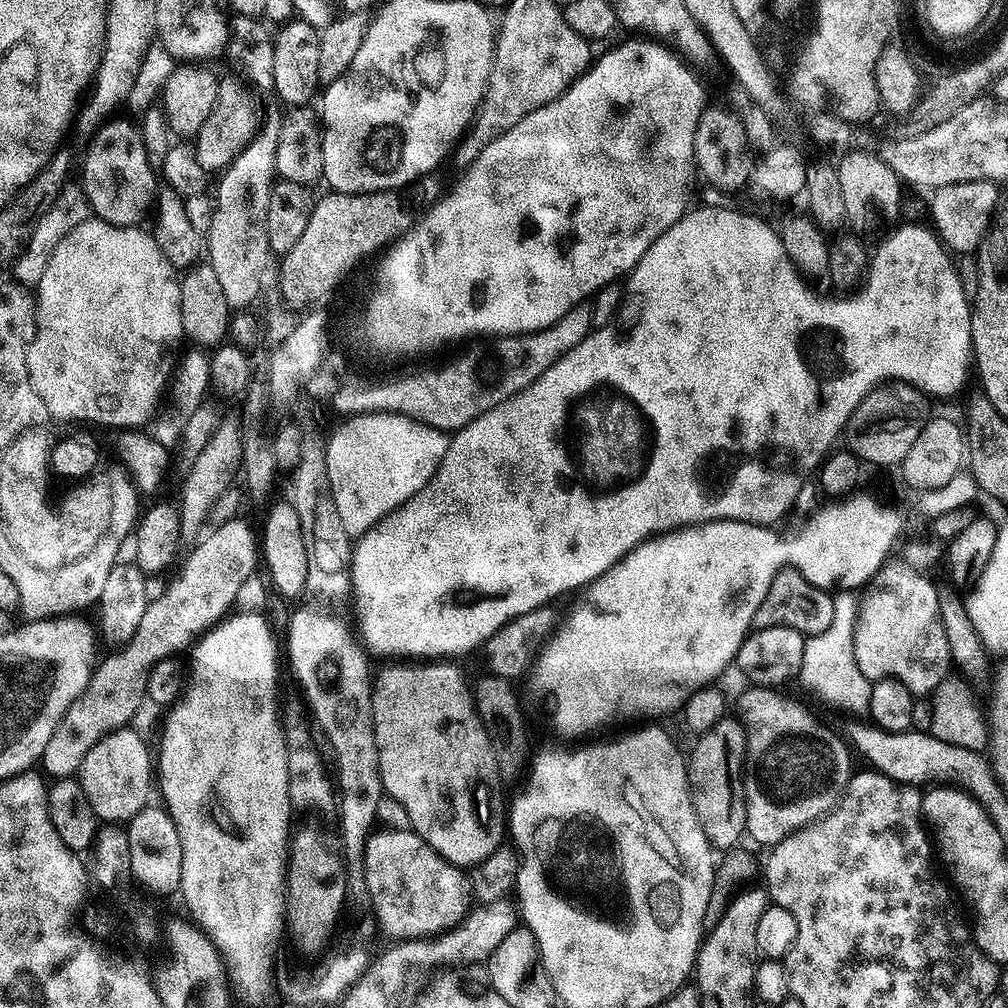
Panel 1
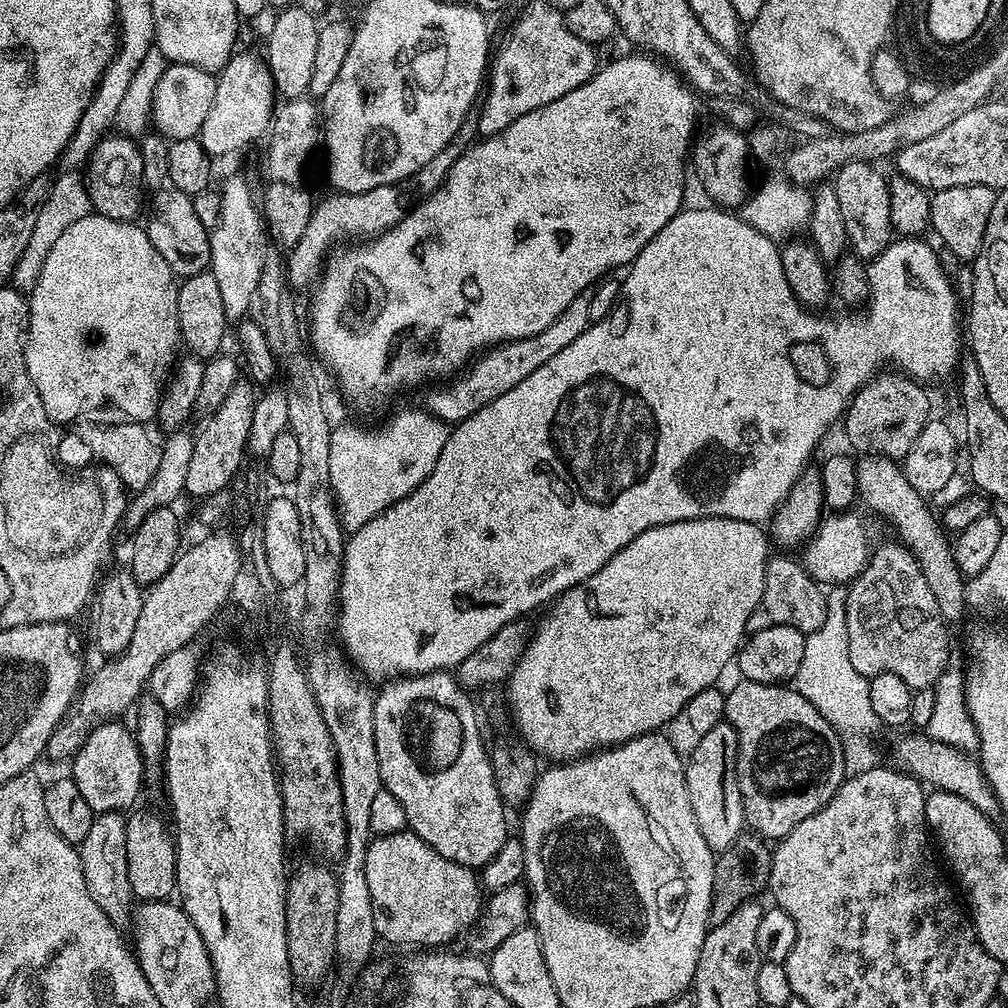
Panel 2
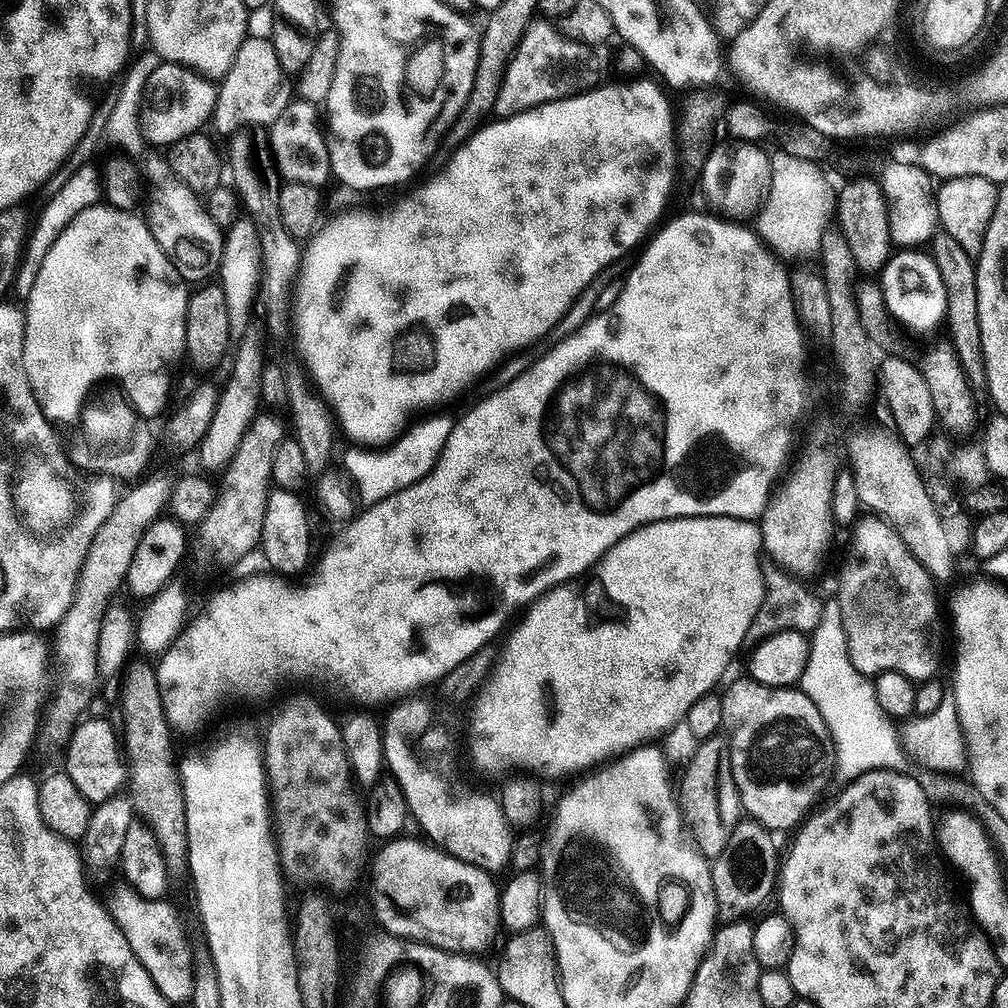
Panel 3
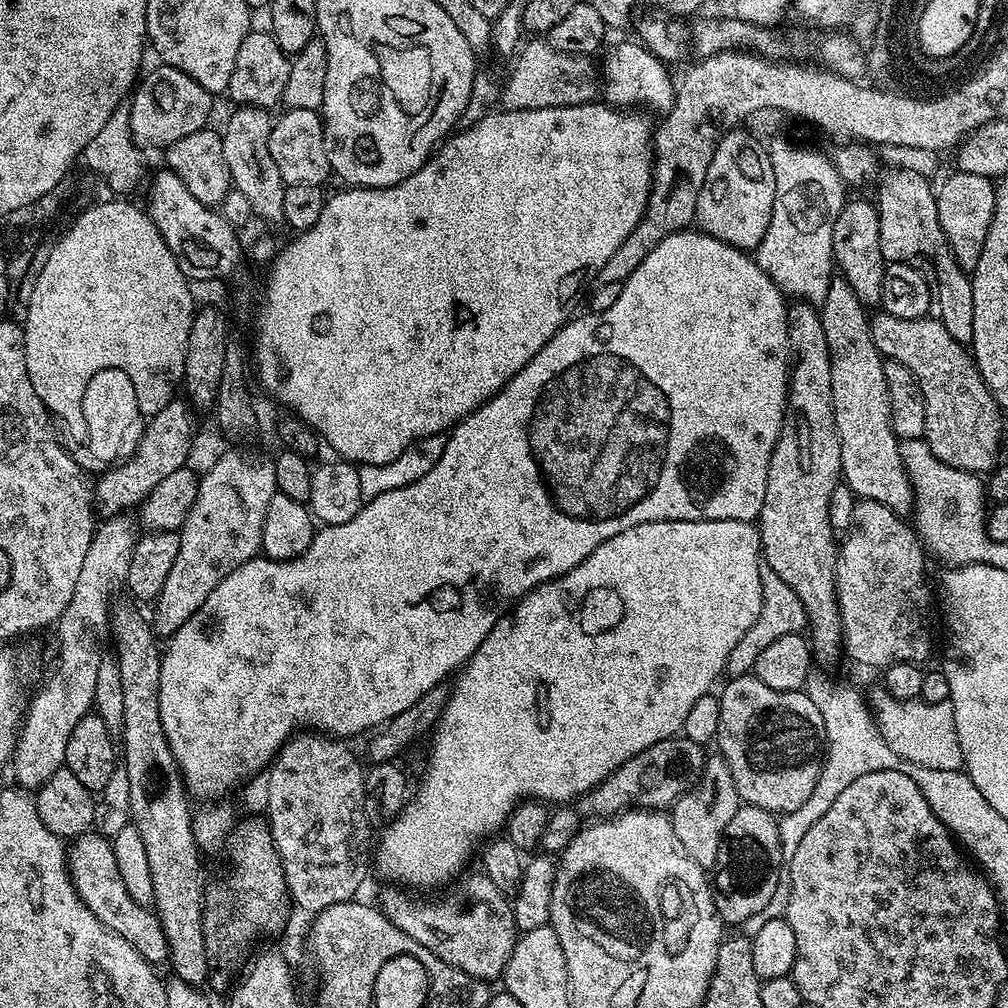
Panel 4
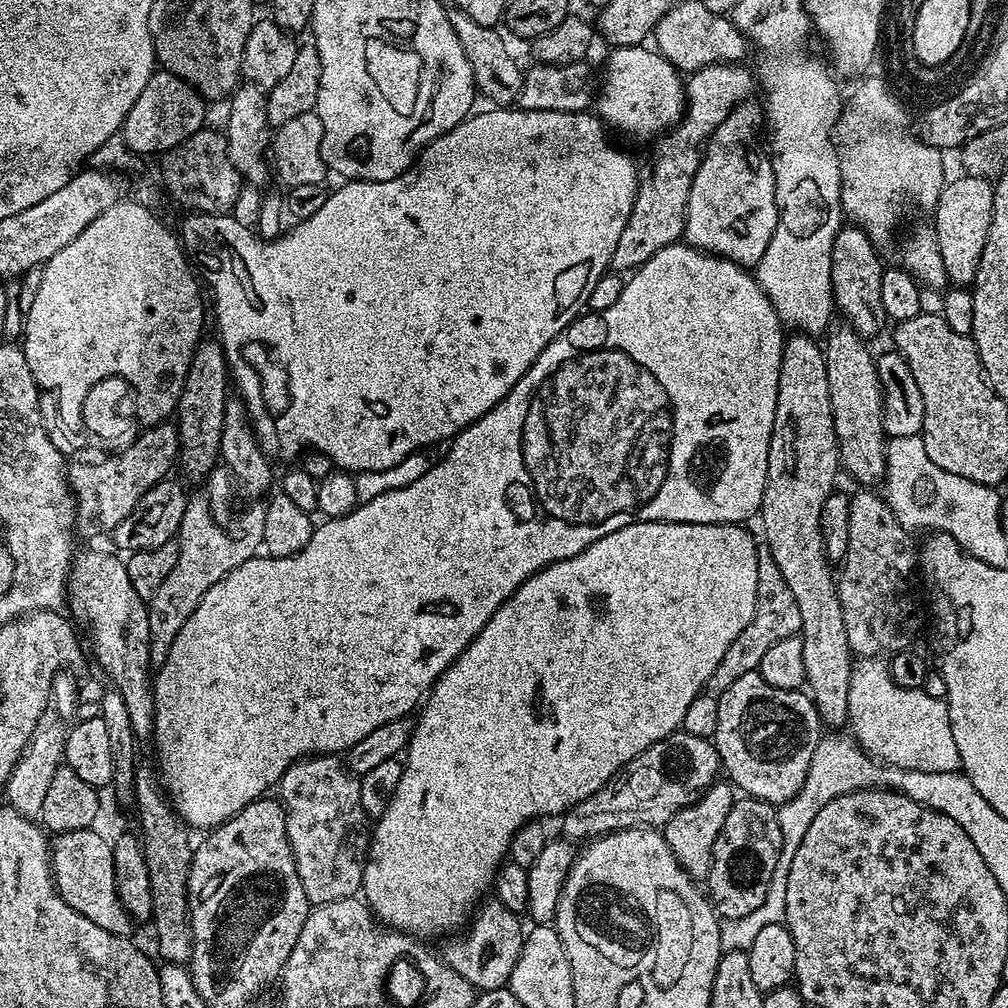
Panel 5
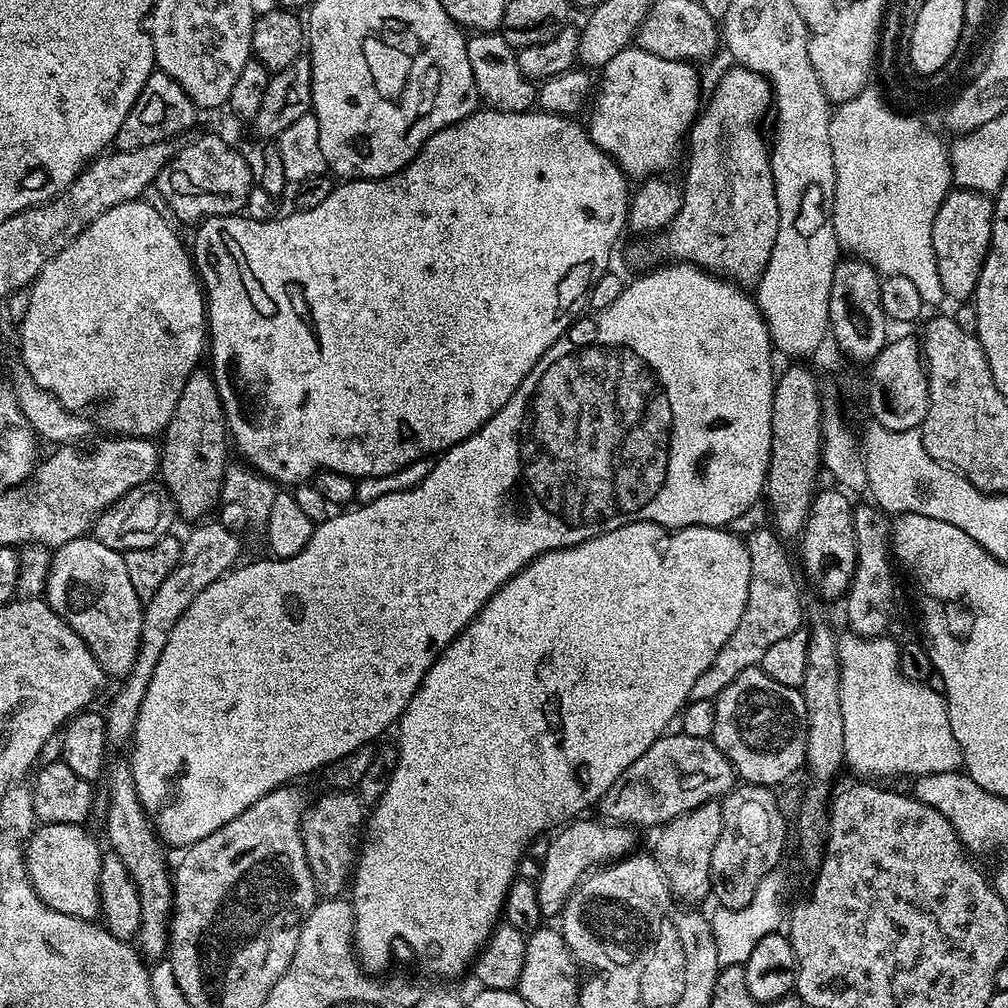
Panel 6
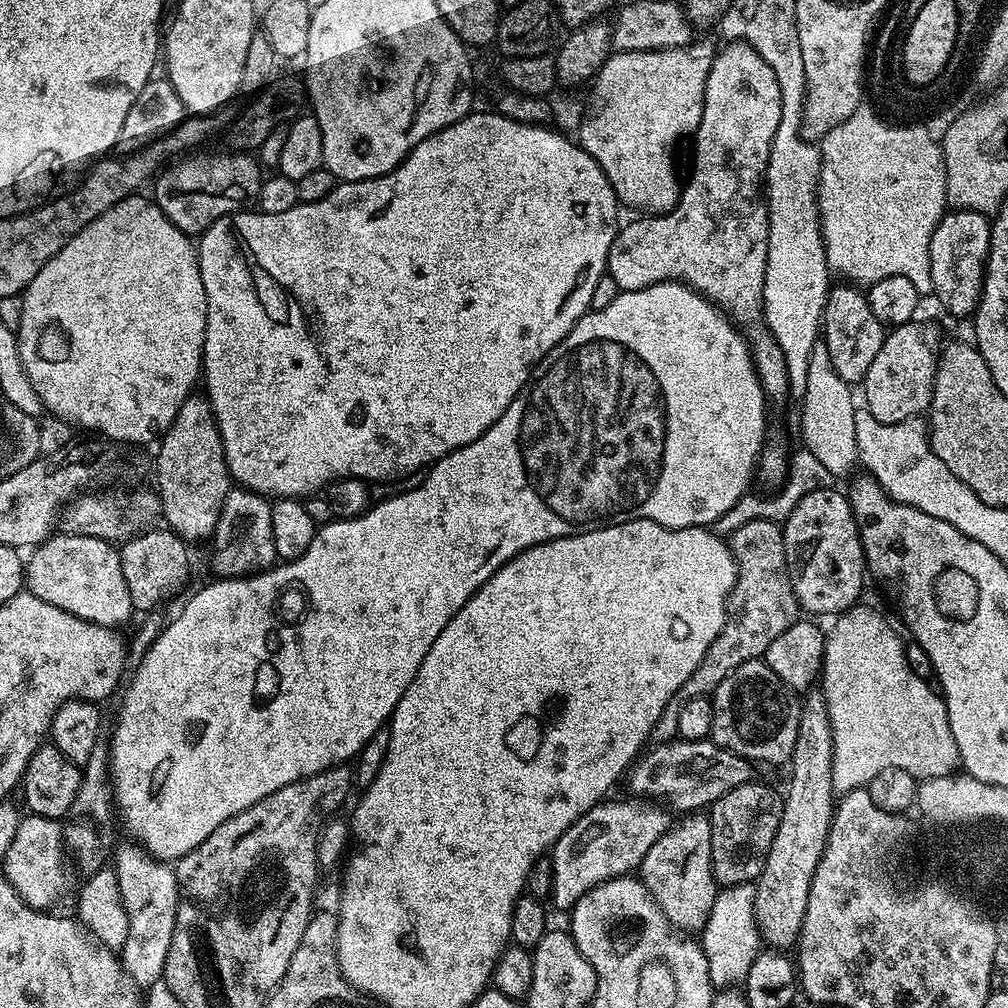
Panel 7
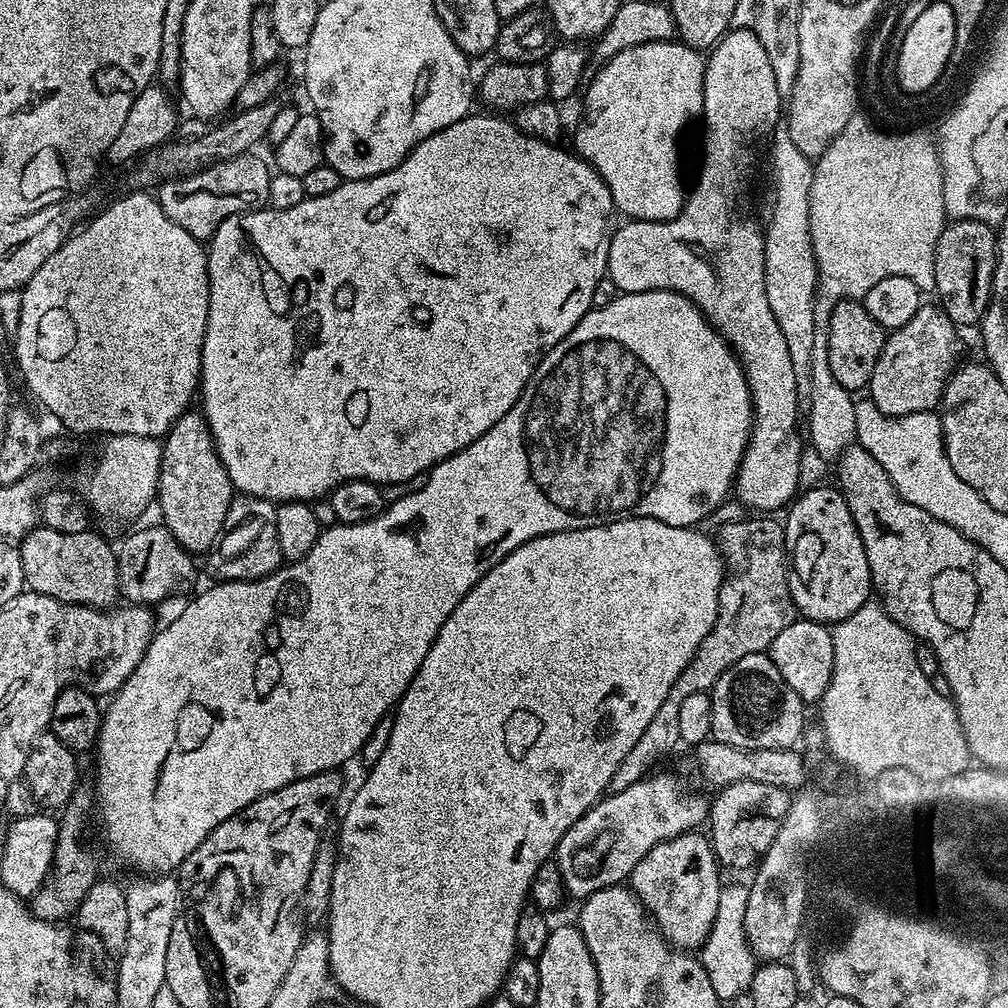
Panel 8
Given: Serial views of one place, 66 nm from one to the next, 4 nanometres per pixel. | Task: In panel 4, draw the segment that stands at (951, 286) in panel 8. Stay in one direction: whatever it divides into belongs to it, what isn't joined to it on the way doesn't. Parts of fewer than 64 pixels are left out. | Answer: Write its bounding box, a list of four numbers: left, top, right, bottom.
[935,170,996,270]

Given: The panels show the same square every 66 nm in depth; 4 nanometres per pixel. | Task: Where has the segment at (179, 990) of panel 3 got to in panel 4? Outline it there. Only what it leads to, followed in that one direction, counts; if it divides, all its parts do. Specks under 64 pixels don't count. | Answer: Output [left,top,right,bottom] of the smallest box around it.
[68,832,169,964]

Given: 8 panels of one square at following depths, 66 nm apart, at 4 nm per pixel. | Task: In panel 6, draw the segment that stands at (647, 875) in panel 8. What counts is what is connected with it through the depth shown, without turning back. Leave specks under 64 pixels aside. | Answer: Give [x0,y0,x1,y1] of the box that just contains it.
[654,800,722,902]

